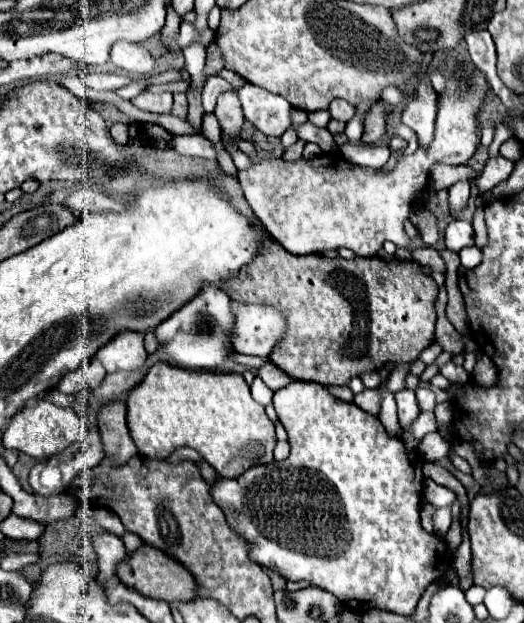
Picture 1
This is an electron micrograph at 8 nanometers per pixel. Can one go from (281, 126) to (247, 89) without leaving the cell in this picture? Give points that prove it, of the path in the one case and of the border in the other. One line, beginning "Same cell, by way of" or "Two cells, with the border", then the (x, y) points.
Same cell, by way of (282, 115), (276, 105)

